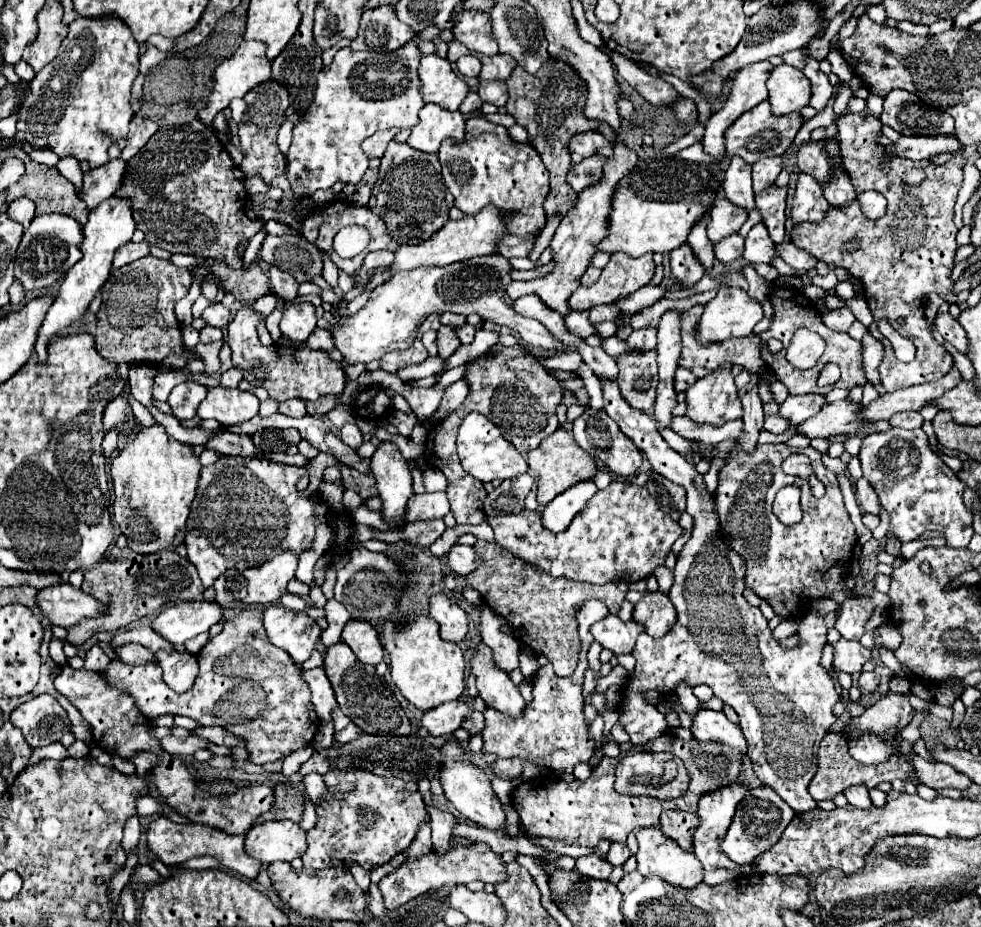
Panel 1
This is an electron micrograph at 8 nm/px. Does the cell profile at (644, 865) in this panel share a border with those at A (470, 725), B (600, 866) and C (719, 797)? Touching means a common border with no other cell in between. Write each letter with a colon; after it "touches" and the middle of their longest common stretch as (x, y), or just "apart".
A: apart
B: apart
C: touches (698, 859)

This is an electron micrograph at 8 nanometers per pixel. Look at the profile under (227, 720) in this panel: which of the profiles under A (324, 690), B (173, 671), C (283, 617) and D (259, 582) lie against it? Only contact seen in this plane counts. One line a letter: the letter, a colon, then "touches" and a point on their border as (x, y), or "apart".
A: touches (311, 696)
B: touches (170, 686)
C: touches (277, 645)
D: touches (240, 610)

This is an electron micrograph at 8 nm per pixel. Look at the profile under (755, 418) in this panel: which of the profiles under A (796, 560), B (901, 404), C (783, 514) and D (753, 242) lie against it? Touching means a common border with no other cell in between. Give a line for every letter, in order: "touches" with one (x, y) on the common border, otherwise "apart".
A: touches (745, 449)
B: apart
C: apart
D: apart

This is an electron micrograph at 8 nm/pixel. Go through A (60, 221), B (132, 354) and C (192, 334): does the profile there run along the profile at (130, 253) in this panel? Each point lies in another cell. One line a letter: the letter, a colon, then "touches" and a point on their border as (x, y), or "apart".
A: apart
B: touches (132, 262)
C: apart

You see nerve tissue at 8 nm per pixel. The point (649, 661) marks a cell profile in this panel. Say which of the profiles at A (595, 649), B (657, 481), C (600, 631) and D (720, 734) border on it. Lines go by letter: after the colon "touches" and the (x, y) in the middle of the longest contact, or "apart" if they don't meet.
A: apart
B: touches (675, 482)
C: touches (636, 640)
D: touches (745, 738)

